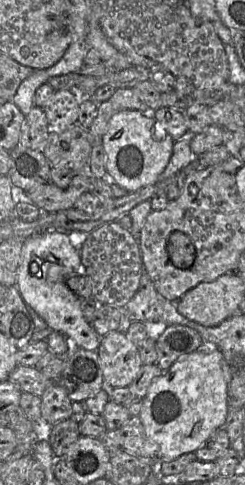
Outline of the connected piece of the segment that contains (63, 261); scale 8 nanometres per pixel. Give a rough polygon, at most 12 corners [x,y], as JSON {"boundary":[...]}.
{"boundary":[[37,231],[17,286],[48,328],[96,351],[101,336],[67,284],[85,275],[80,239]]}

